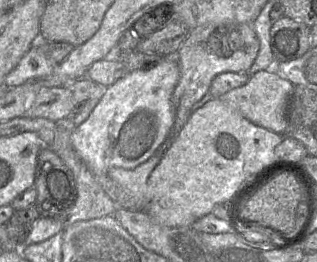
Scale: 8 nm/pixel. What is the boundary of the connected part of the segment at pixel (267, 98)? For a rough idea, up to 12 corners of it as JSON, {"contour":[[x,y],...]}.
{"contour":[[259,71],[218,99],[285,135],[294,85]]}

